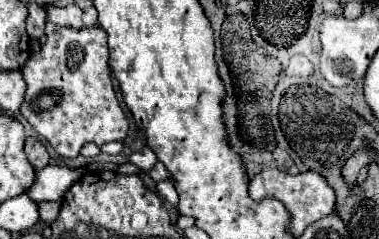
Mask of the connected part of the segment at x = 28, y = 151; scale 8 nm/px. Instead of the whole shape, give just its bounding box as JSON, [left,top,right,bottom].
[25,137,49,171]

